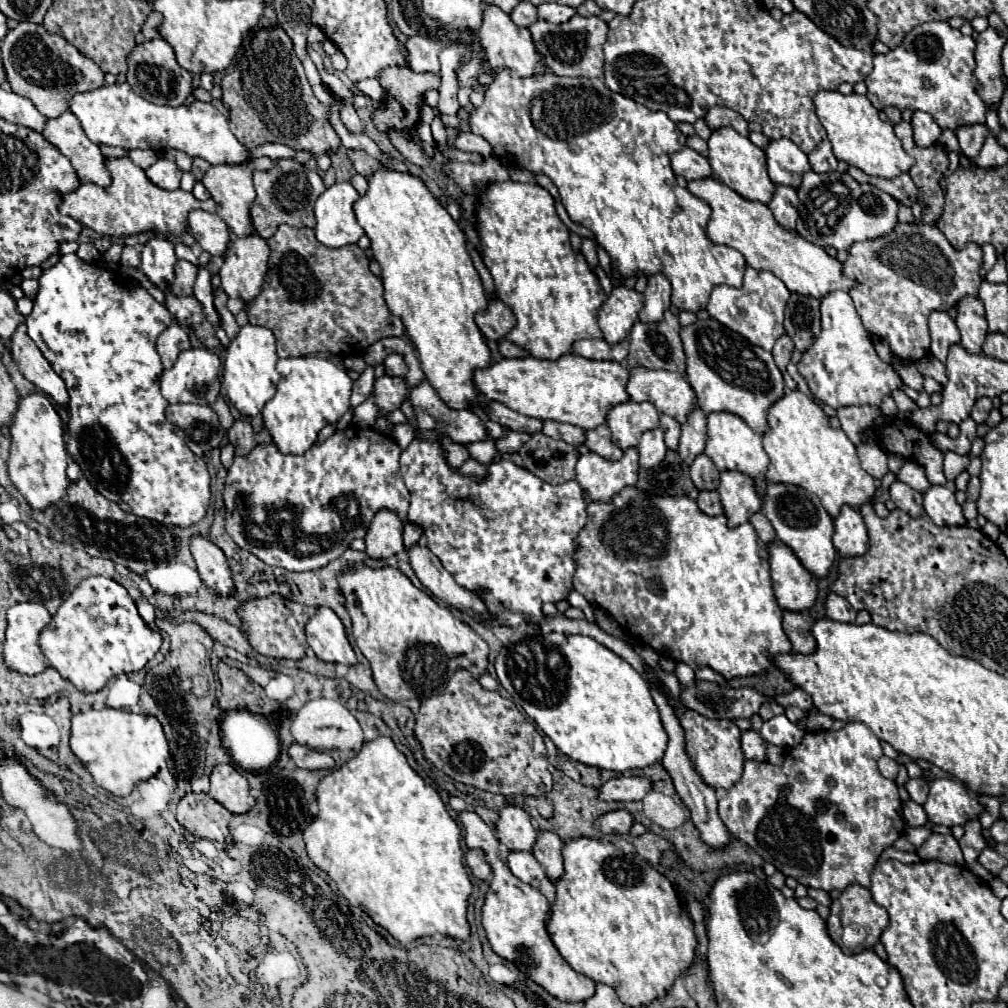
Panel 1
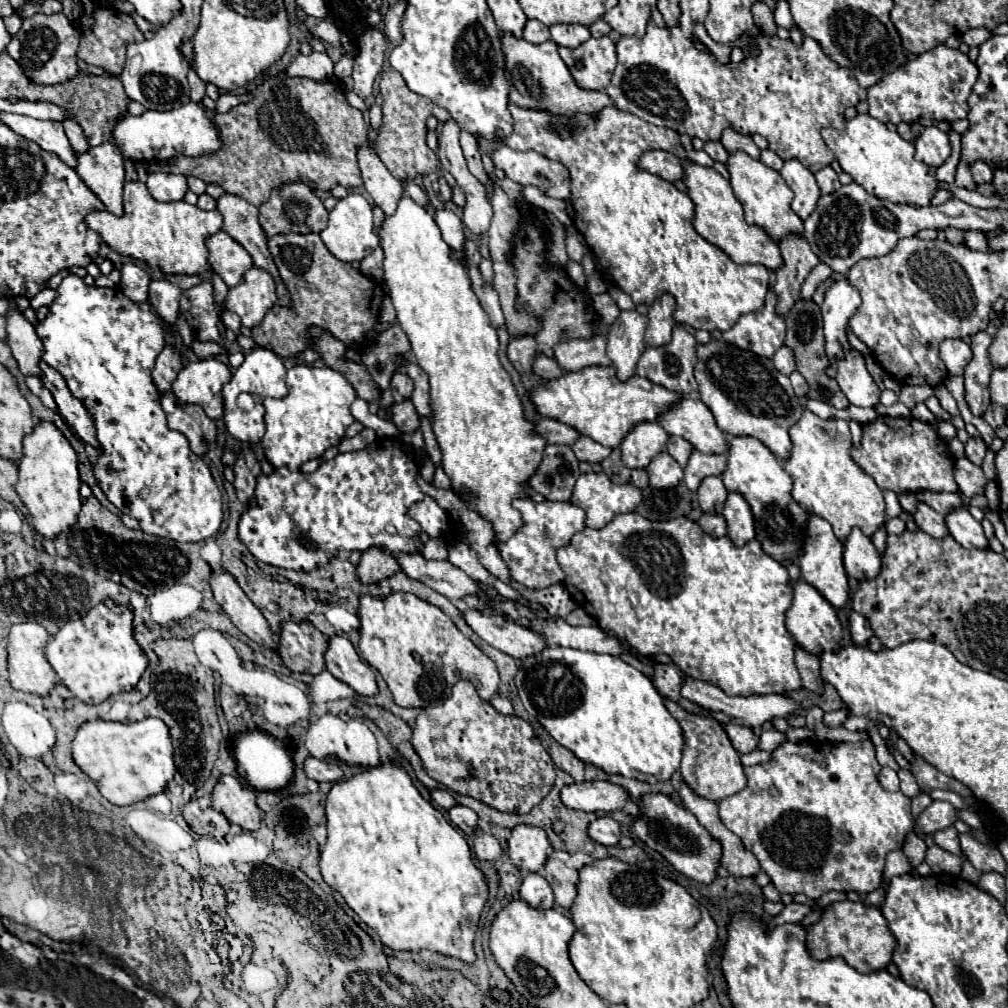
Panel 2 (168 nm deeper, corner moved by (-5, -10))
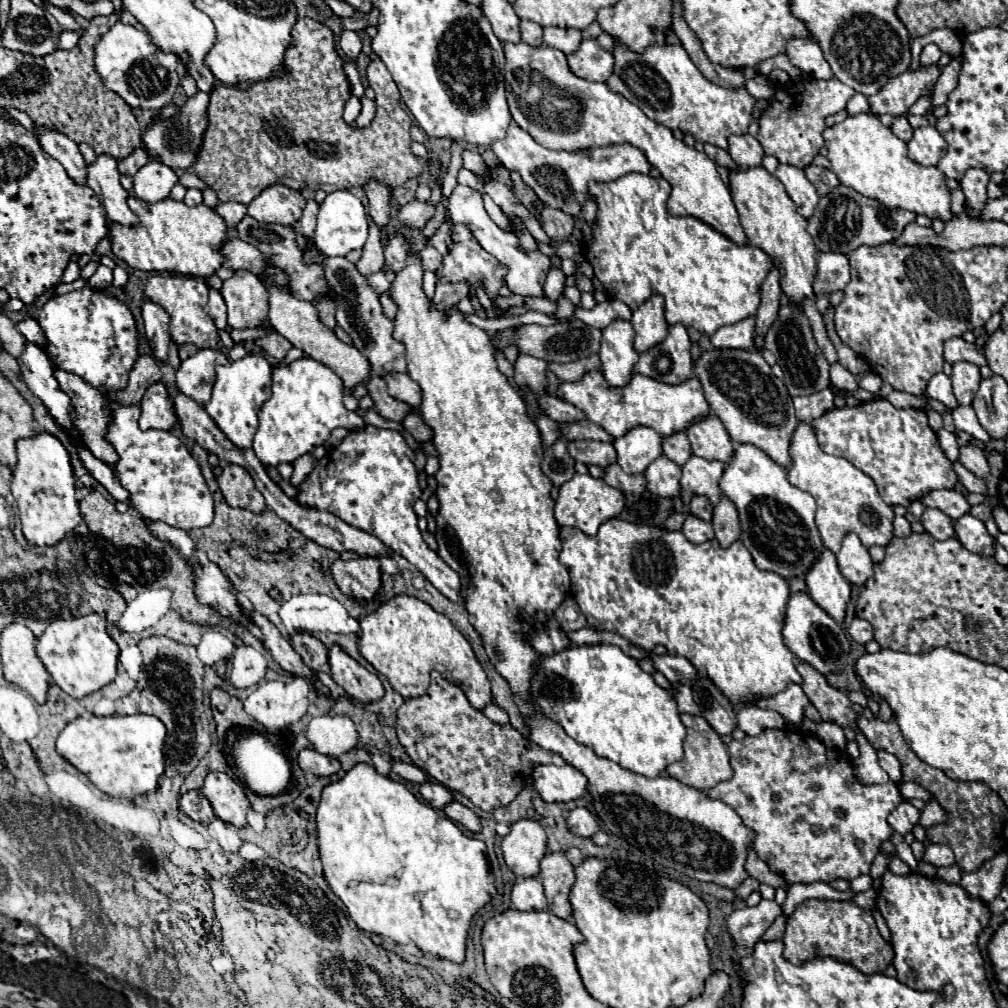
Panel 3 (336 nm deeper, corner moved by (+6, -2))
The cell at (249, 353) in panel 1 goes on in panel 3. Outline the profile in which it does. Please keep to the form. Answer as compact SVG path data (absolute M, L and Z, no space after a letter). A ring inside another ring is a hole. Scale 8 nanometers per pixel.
M248 352L240 360L234 360L226 366L216 366L212 400L204 408L230 442L234 442L240 448L250 448L252 438L258 430L256 412L260 404L264 404L264 400L268 400L268 396L272 394L270 386L272 386L272 364L262 354Z

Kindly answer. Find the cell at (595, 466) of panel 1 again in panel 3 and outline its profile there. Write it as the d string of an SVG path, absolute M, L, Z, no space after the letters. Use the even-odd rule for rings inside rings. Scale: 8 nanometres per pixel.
M574 474L572 480L560 486L560 494L554 506L554 516L560 526L574 526L588 536L594 536L604 520L618 516L624 508L624 496L616 488L606 486L600 478L592 478L590 474Z

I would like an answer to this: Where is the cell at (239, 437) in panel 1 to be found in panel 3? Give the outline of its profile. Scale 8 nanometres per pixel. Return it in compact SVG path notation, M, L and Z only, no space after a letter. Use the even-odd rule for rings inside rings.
M224 464L218 478L218 486L230 506L248 508L252 512L262 512L266 508L264 496L256 490L252 476L236 464Z

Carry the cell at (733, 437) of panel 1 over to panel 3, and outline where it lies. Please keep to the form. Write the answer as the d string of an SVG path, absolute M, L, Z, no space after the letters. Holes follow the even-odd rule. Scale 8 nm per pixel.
M738 444L732 458L724 466L720 490L728 496L740 514L742 536L740 540L750 550L758 568L776 572L788 578L804 578L812 560L824 550L820 532L814 524L816 502L814 498L792 486L786 478L786 468L776 464L766 452L754 444Z

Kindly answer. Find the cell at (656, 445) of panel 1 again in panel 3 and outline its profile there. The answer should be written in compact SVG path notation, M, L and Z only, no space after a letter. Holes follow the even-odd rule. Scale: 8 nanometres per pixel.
M666 456L656 458L644 472L648 490L658 496L676 496L680 492L680 466Z

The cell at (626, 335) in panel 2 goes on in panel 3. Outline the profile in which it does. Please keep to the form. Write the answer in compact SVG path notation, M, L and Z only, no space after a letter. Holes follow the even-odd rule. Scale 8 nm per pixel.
M614 320L610 326L602 330L600 342L600 360L602 360L602 374L610 386L624 386L630 376L632 368L638 360L638 352L632 346L634 328L630 320Z

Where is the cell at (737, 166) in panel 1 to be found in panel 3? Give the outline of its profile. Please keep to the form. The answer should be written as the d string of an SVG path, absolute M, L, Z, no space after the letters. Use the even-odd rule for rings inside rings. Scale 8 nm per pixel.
M762 166L730 170L730 194L738 210L740 224L748 236L748 242L764 250L774 264L784 270L780 280L784 294L792 302L802 302L806 296L814 296L812 280L816 276L816 248L812 248L812 236L806 232L806 220L796 212L790 196L786 194L780 180L776 180Z

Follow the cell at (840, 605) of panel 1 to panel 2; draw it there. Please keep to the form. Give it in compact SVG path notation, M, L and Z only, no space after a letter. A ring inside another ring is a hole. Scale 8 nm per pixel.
M851 612L849 622L851 622L851 638L855 640L855 644L857 646L869 646L869 640L873 638L873 630L867 624L867 620L861 614Z

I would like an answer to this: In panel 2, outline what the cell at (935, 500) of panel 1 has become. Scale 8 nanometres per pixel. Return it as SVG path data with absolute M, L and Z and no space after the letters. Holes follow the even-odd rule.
M957 508L945 516L949 534L965 548L989 548L983 526L969 514L967 508Z

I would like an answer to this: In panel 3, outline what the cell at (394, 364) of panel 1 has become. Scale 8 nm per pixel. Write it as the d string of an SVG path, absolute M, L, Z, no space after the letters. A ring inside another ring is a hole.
M390 372L384 376L386 384L388 384L388 394L400 402L406 402L412 410L420 408L420 386L408 376L408 374L400 374L400 372Z

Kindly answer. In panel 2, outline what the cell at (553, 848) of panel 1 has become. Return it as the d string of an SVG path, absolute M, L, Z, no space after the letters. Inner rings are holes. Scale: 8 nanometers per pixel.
M553 852L547 858L547 864L543 868L543 878L549 882L549 886L555 892L555 904L569 910L575 896L577 896L577 870L567 866L569 854L567 852Z

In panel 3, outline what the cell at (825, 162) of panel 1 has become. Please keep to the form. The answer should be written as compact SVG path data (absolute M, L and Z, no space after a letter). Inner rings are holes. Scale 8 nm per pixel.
M808 166L808 168L804 168L804 172L806 172L808 180L816 186L816 192L818 192L820 196L826 196L834 186L838 186L838 184L840 184L840 182L838 182L838 178L836 178L836 174L834 174L834 172L830 172L828 168Z

